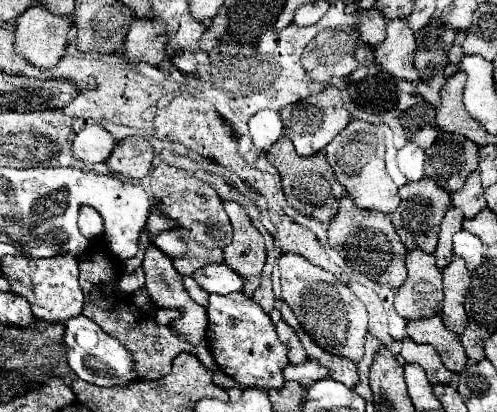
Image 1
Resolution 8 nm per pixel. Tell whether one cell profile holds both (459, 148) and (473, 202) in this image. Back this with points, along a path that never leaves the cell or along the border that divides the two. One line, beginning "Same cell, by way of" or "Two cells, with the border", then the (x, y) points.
Two cells, with the border (450, 193), (460, 190), (463, 187), (465, 180), (467, 180), (467, 178), (474, 171), (478, 171)

